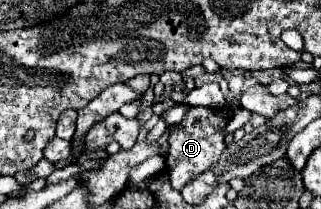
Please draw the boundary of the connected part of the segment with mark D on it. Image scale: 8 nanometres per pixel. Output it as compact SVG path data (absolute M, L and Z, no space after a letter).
M192 106L186 118L180 122L180 128L172 132L170 150L166 156L166 168L170 170L170 182L176 190L182 190L192 178L204 174L206 170L212 170L218 164L218 158L226 148L224 132L222 132L222 128L226 126L224 120L226 118L216 110Z

